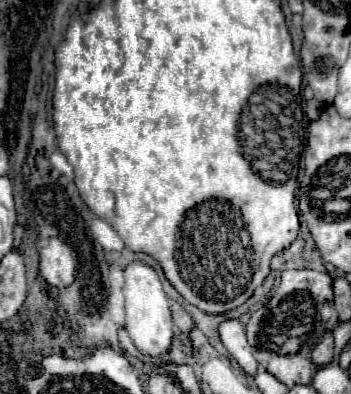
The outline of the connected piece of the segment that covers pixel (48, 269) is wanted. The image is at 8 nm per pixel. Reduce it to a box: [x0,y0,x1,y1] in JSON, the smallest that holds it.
[40,237,76,289]

